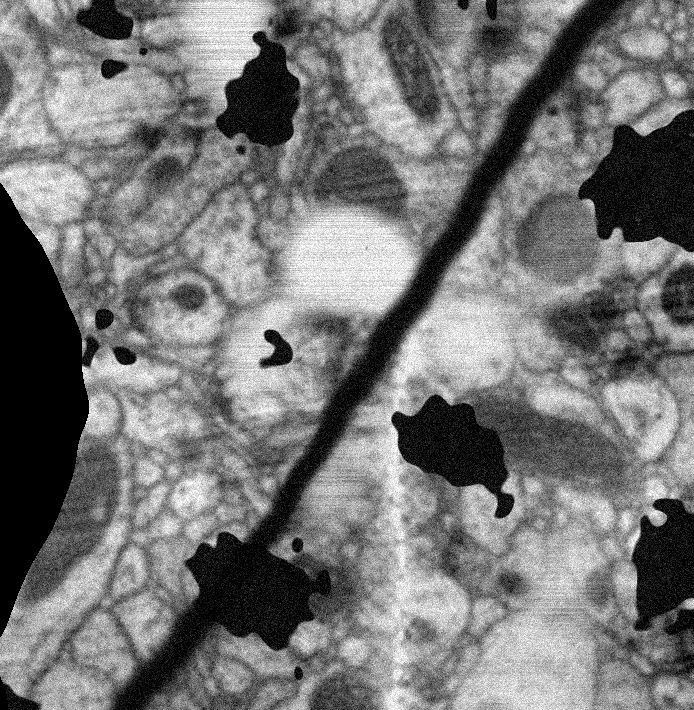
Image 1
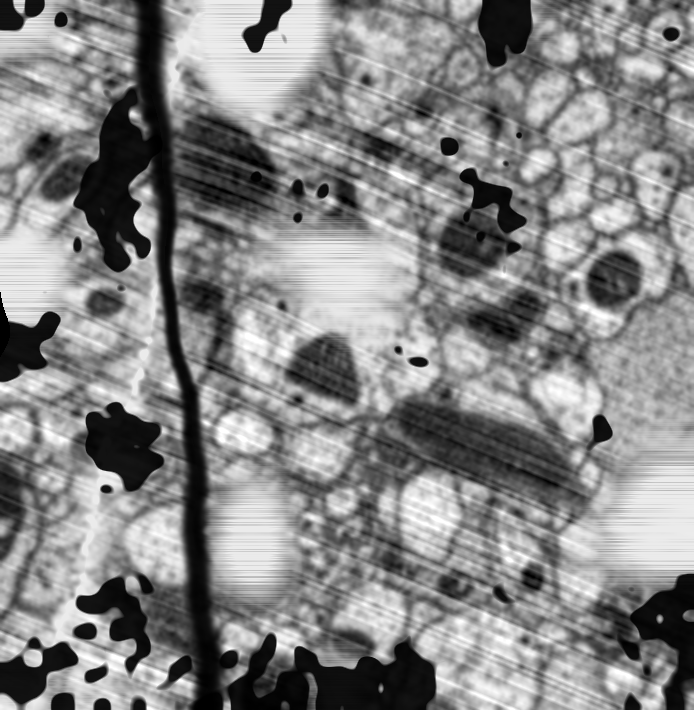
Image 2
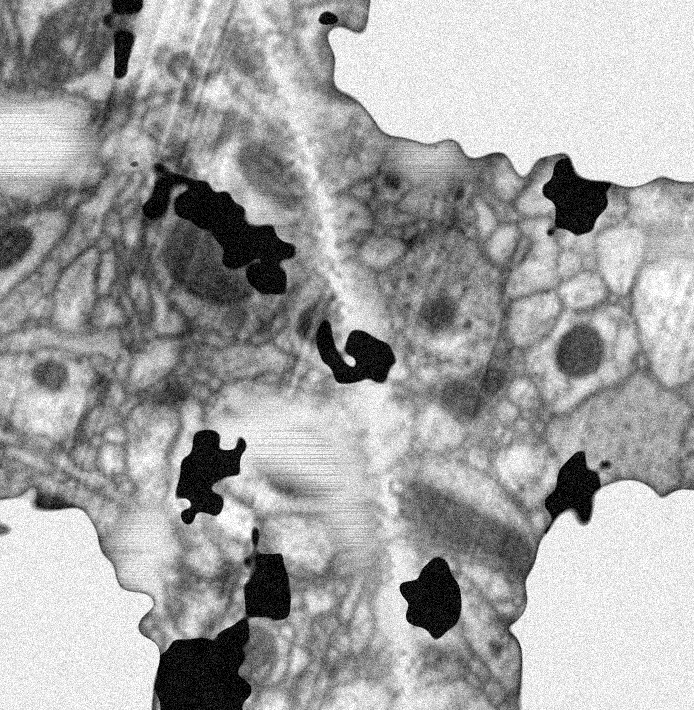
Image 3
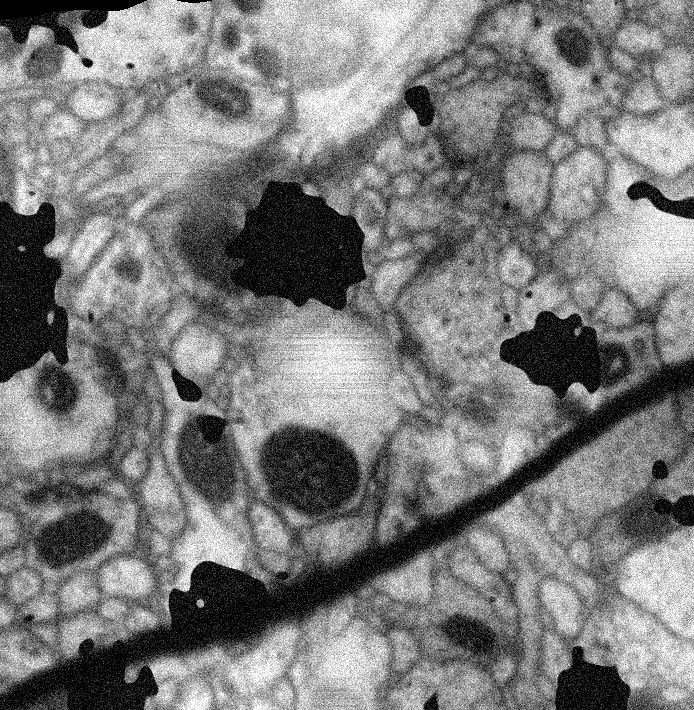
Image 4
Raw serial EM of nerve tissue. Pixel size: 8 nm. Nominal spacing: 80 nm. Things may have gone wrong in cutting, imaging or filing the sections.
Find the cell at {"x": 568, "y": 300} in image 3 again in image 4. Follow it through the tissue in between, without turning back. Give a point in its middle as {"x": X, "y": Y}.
{"x": 615, "y": 310}

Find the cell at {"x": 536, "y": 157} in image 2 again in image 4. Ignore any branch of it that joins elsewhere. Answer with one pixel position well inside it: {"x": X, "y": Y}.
{"x": 516, "y": 267}

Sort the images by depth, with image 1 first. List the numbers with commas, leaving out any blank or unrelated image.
1, 2, 3, 4

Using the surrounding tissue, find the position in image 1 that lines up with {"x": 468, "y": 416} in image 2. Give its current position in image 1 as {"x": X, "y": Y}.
{"x": 542, "y": 416}

